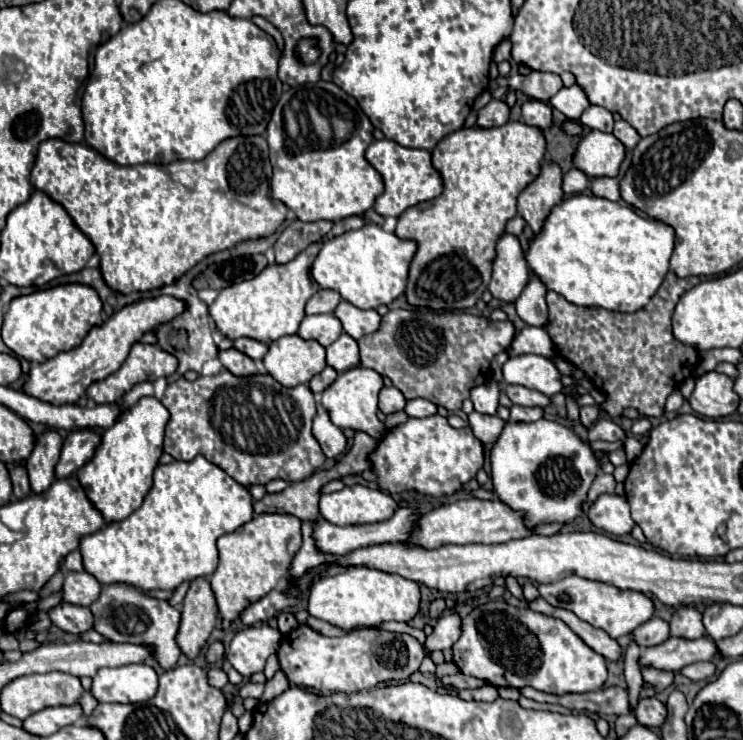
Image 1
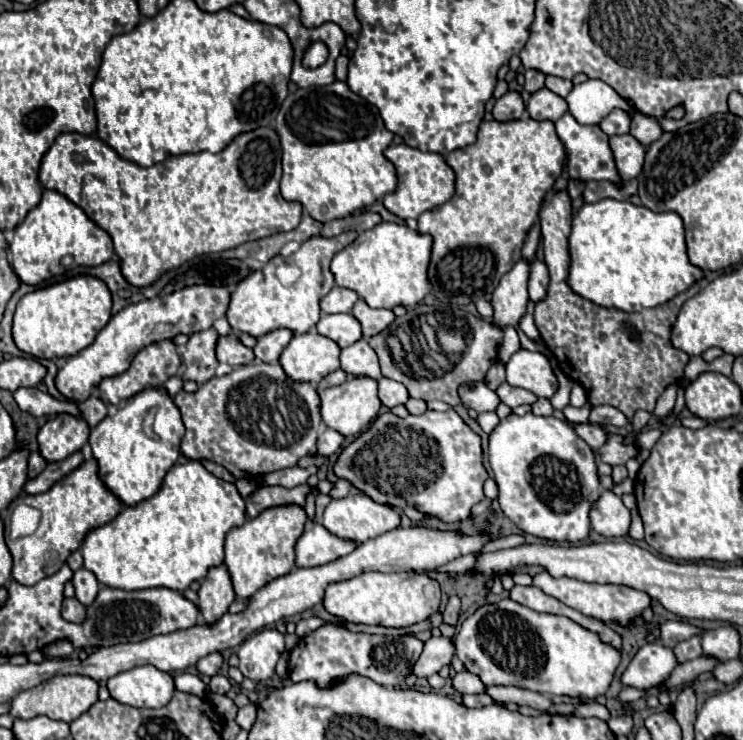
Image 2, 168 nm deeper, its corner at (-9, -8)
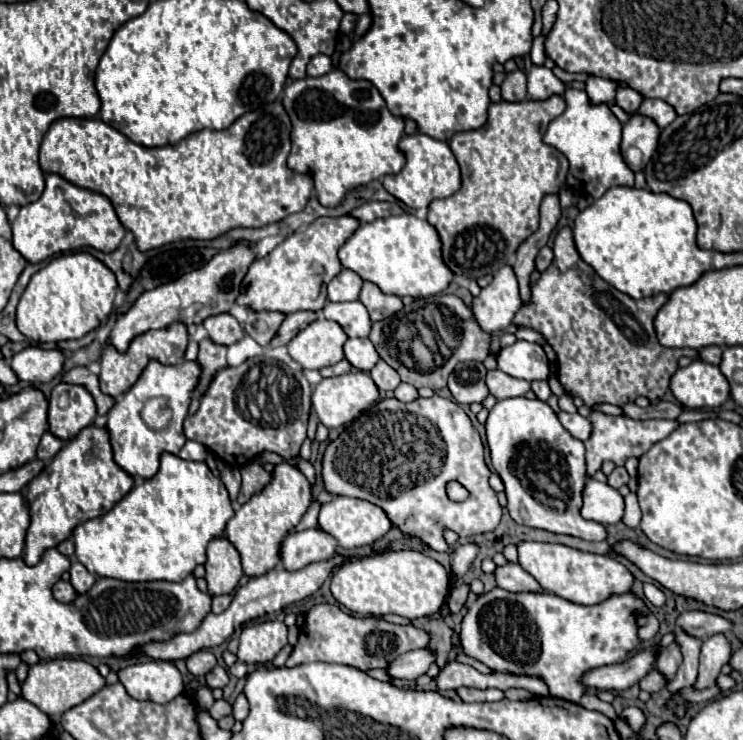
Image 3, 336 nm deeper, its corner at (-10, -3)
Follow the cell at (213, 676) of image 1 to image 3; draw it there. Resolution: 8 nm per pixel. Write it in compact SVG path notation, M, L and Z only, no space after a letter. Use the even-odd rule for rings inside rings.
M216 665L208 675L206 675L206 683L208 687L216 689L216 687L226 687L228 685L228 673L222 665Z

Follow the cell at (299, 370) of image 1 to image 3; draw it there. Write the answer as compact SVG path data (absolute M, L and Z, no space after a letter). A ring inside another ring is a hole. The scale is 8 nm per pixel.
M319 313L314 323L288 343L288 353L302 369L322 369L344 359L342 345L346 339L348 337L338 323L328 321Z

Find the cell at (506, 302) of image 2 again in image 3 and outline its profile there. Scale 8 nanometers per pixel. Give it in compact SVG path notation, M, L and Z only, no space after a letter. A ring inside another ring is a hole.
M510 265L502 267L492 283L480 291L478 297L474 297L472 313L478 321L478 325L492 333L506 329L512 321L518 309L522 307L520 293L518 293L518 279Z

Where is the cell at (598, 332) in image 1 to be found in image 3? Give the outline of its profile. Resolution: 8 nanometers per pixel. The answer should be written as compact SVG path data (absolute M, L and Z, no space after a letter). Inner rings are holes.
M562 227L556 233L552 249L554 249L552 265L540 275L538 283L530 289L532 303L518 311L514 323L520 327L536 329L546 337L546 341L552 345L552 349L558 355L558 379L562 387L566 389L568 395L584 399L586 405L594 405L594 403L622 405L634 401L636 397L646 397L650 399L650 403L660 401L670 387L672 375L678 369L678 359L688 353L688 349L668 349L658 343L654 317L666 305L668 295L660 293L654 297L638 299L634 303L634 299L630 299L628 295L614 291L614 287L602 281L594 273L594 269L580 259L574 247L570 227Z

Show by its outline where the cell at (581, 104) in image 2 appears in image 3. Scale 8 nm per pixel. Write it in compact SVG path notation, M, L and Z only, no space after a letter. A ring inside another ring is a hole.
M588 77L586 81L586 95L592 105L610 105L614 101L618 85L604 77Z

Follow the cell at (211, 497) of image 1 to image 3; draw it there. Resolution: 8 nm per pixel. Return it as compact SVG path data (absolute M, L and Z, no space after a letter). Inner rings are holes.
M162 453L160 469L150 481L142 481L132 487L132 491L116 503L108 513L84 521L74 529L76 559L98 577L112 577L120 581L182 581L196 565L206 563L206 547L212 539L224 537L228 519L234 515L232 499L220 481L212 475L206 463L186 461L172 453Z

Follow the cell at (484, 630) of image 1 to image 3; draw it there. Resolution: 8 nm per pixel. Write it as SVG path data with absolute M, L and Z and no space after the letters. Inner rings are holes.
M494 587L468 609L460 627L464 655L484 663L494 673L540 677L550 687L550 697L580 703L586 693L582 677L596 667L614 665L628 657L640 643L634 611L648 611L632 593L614 595L606 603L586 607L552 593L510 593Z

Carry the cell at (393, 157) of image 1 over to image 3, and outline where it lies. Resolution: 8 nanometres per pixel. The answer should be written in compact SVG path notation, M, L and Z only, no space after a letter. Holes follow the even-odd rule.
M416 133L404 135L398 143L398 149L404 153L406 165L398 175L394 175L394 179L382 179L382 185L390 195L394 195L410 209L428 207L430 201L450 197L460 189L460 167L446 141L436 141L428 135Z

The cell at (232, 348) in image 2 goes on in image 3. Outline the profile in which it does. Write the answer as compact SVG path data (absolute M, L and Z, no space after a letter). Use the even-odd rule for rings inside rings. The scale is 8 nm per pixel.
M228 313L226 315L212 315L210 319L206 319L204 327L208 331L208 337L216 345L234 345L234 343L238 343L238 341L244 339L242 327Z

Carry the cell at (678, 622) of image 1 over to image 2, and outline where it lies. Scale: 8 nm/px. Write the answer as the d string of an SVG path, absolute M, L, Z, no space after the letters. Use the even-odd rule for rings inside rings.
M693 636L685 642L679 642L675 648L673 648L673 654L677 656L677 662L683 664L687 660L695 660L701 656L701 636Z

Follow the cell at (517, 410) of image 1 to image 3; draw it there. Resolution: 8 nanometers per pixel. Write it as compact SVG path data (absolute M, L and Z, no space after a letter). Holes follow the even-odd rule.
M534 381L532 383L532 391L534 391L536 399L540 399L540 401L548 401L550 395L552 395L552 391L548 387L548 381Z

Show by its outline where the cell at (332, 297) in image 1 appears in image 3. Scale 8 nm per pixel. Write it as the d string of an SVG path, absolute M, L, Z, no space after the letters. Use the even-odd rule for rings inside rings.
M342 269L330 283L328 283L328 299L330 301L356 301L362 287L362 279L354 275L354 271Z

